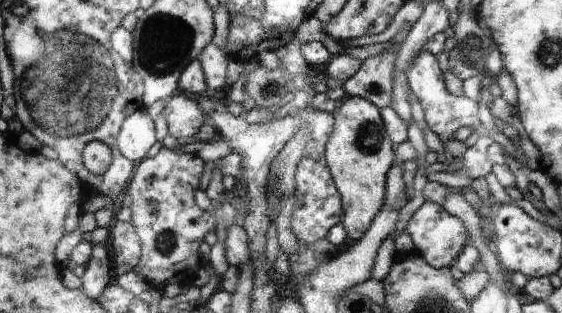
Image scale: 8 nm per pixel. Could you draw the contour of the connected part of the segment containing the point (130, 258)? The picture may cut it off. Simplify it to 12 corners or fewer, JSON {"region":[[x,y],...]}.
{"region":[[120,221],[114,237],[115,277],[134,271],[142,259],[142,241],[134,223]]}

